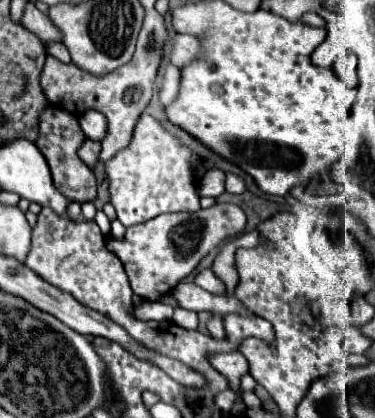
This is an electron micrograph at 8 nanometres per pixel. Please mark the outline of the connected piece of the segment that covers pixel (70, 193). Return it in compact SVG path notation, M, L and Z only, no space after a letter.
M51 107L41 115L41 135L37 139L37 147L39 151L45 155L51 173L53 173L53 181L55 187L69 199L75 203L89 203L95 201L97 197L97 181L93 171L81 161L81 157L77 155L79 147L85 143L85 133L77 121L77 117L71 117L65 109L59 107Z

